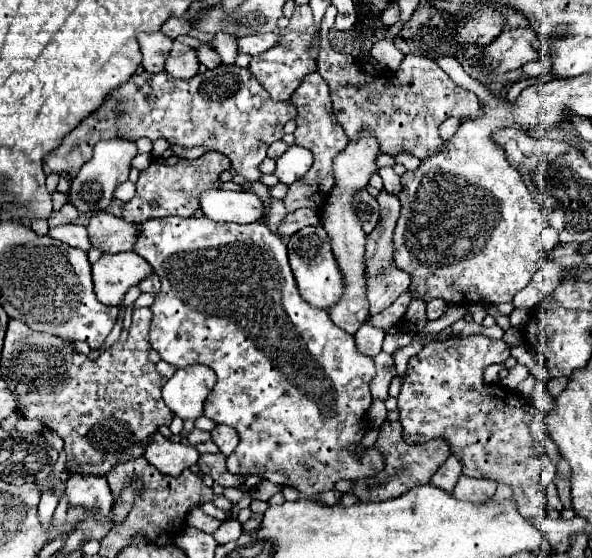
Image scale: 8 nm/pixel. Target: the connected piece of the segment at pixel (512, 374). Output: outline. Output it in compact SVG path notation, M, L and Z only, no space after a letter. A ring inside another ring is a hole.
M517 364L517 366L513 366L513 368L509 370L507 378L499 380L499 384L501 384L503 388L507 388L507 390L513 390L513 388L515 388L519 382L523 382L527 376L529 376L527 368L525 368L525 366L521 366L521 364Z

